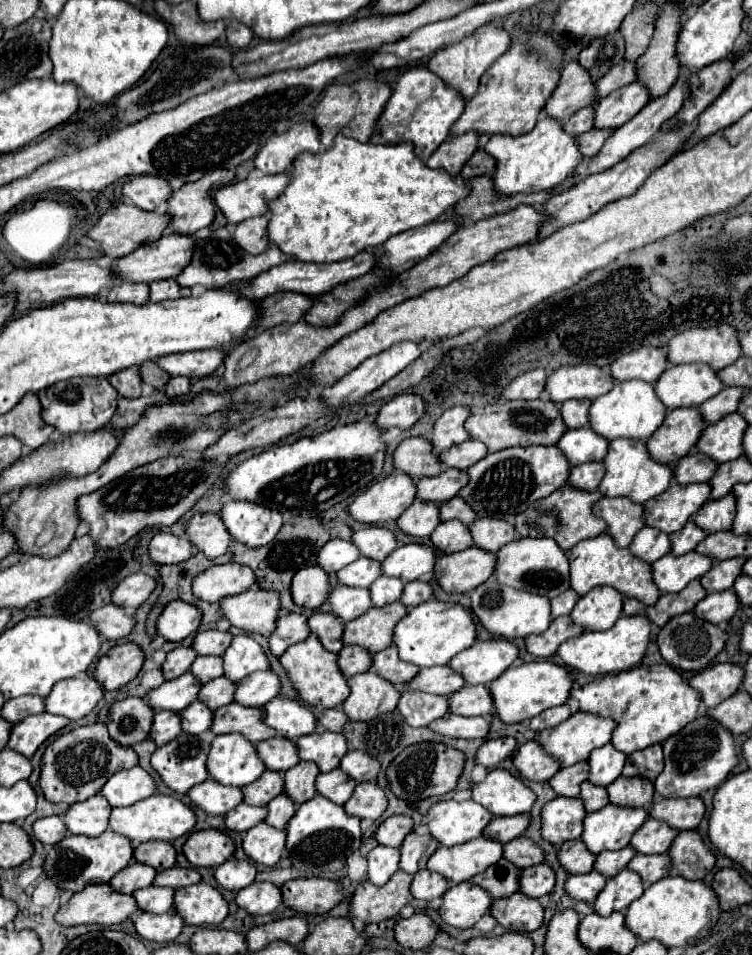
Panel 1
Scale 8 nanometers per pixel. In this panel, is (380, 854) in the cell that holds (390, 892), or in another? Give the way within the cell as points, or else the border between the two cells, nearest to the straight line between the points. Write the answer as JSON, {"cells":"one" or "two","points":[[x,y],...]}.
{"cells":"two","points":[[367,882],[376,885],[377,887],[383,886],[385,885],[385,883],[388,883],[391,880],[391,877],[399,870]]}

